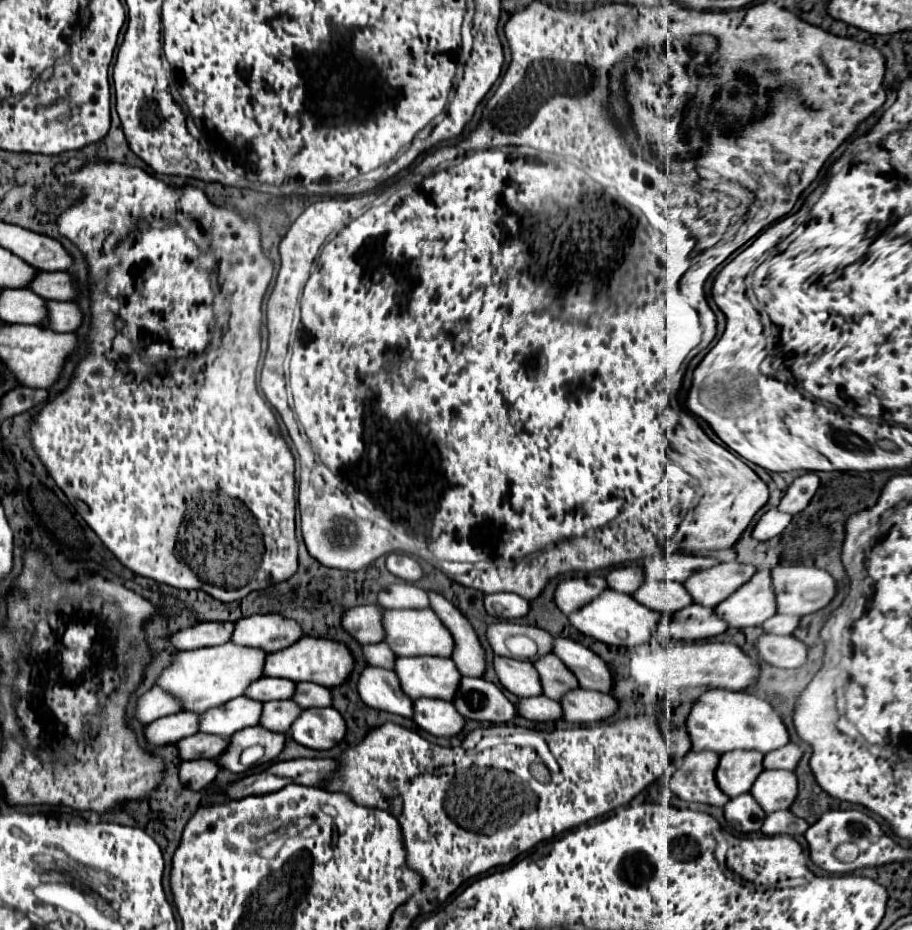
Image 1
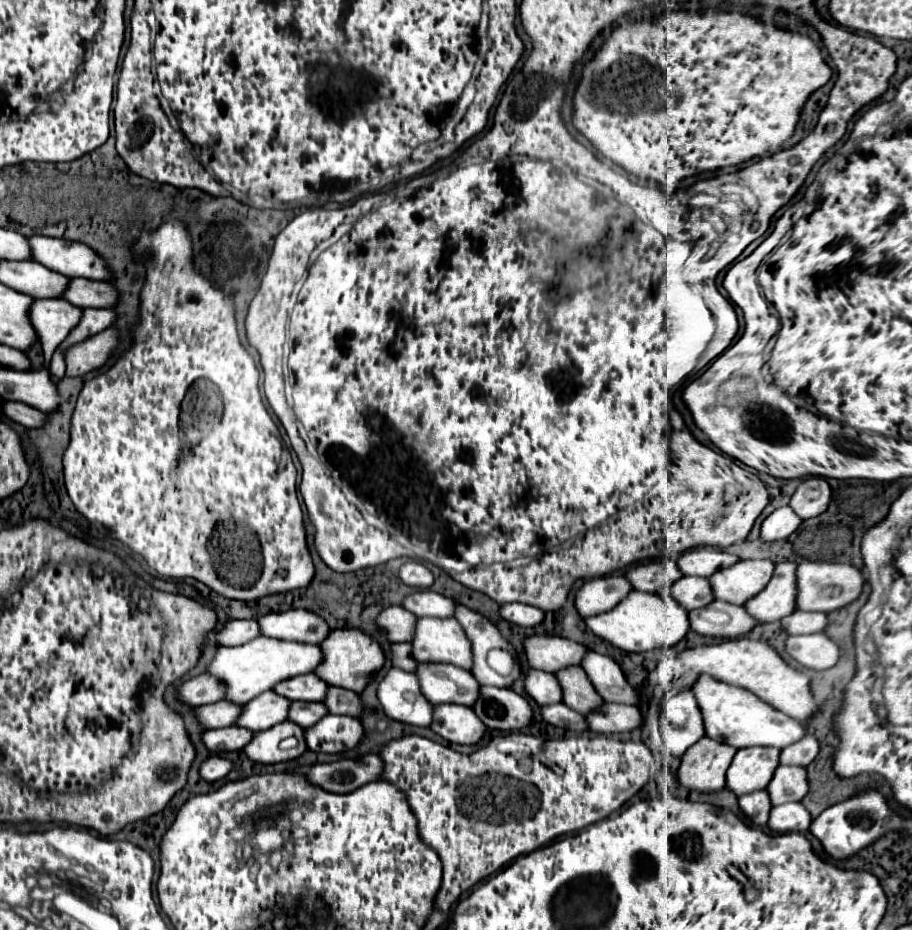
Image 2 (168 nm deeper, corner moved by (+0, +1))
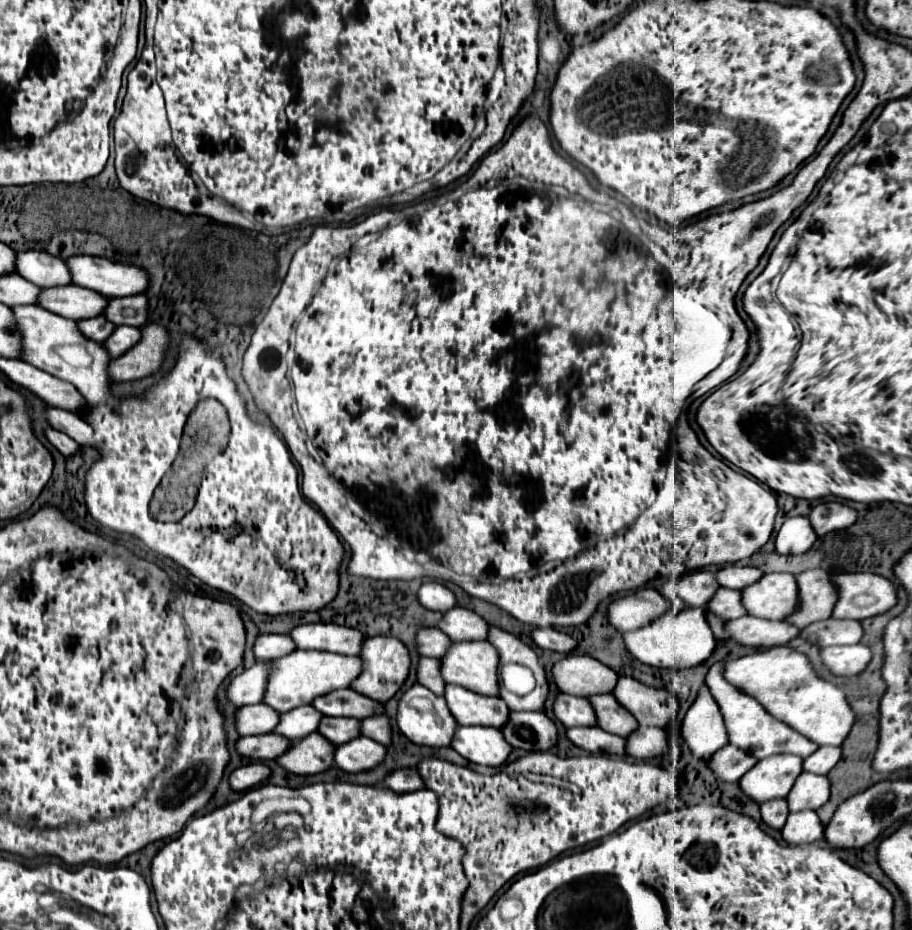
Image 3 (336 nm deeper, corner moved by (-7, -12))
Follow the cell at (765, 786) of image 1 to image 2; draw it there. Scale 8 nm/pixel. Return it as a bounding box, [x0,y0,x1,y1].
[767,766,807,806]

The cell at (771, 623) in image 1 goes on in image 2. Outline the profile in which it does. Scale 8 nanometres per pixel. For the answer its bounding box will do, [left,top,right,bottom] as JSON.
[781,610,827,634]

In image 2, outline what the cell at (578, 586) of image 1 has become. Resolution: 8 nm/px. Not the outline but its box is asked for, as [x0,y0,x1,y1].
[575,574,631,616]

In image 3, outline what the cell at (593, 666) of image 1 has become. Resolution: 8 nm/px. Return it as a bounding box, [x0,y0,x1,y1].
[614,677,680,727]

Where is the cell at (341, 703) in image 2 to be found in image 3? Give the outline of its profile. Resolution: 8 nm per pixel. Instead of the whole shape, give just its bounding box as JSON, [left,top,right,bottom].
[362,715,392,745]

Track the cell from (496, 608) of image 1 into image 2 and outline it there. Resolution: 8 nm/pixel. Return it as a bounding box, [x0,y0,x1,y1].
[499,602,543,626]

